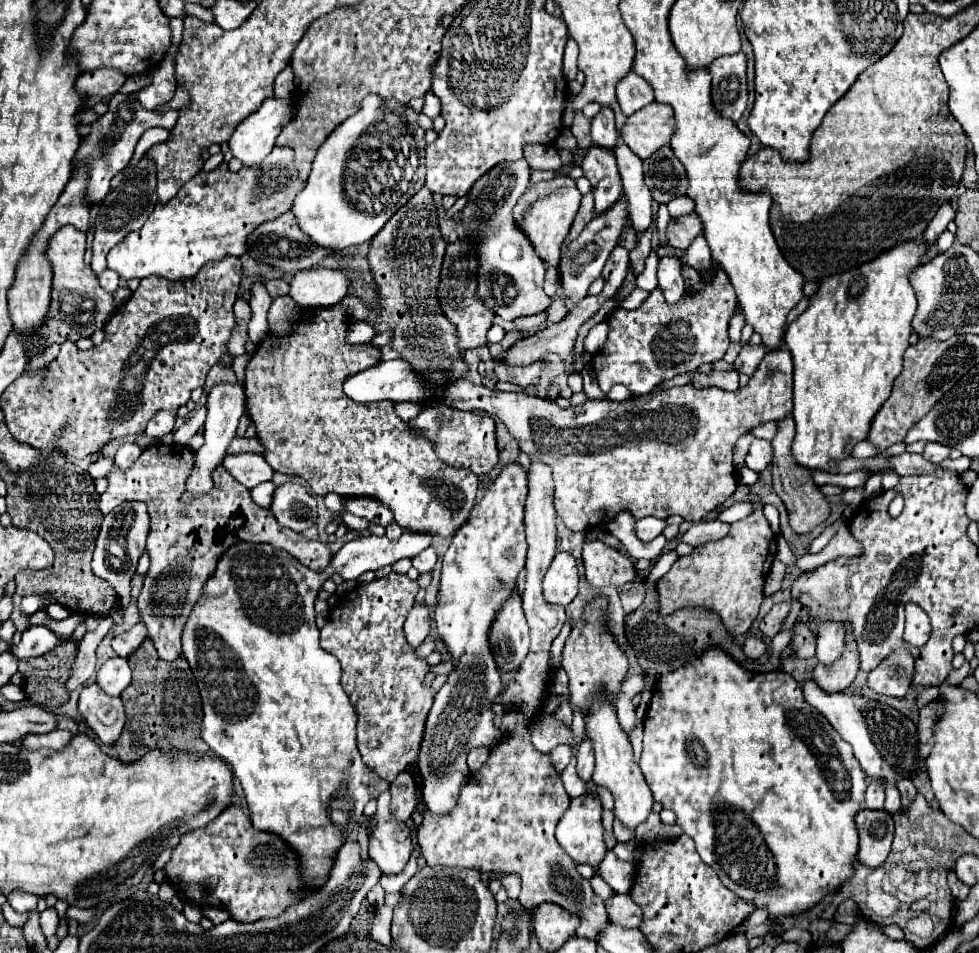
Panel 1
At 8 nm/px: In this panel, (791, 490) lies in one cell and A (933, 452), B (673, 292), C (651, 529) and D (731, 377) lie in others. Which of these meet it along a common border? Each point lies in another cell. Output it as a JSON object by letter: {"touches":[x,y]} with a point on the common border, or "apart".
{"A":"apart","B":"apart","C":"apart","D":"apart"}

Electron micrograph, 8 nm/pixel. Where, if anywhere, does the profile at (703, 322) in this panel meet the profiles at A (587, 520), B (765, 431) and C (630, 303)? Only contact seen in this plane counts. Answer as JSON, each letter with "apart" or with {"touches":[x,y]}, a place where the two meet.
{"A":{"touches":[644,393]},"B":"apart","C":{"touches":[637,306]}}

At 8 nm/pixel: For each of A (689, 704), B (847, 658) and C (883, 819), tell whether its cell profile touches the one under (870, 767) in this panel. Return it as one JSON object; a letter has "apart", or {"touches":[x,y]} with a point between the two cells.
{"A":{"touches":[835,731]},"B":{"touches":[826,691]},"C":"apart"}

